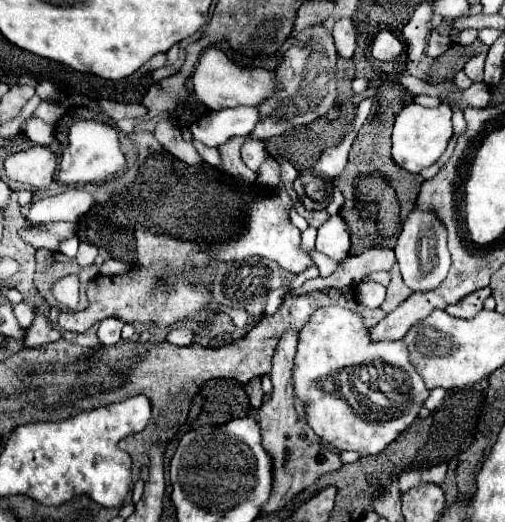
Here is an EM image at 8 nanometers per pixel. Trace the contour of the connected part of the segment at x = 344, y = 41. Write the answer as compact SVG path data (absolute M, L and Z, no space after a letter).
M339 19L333 27L333 39L341 57L351 57L355 51L355 27L351 19Z

